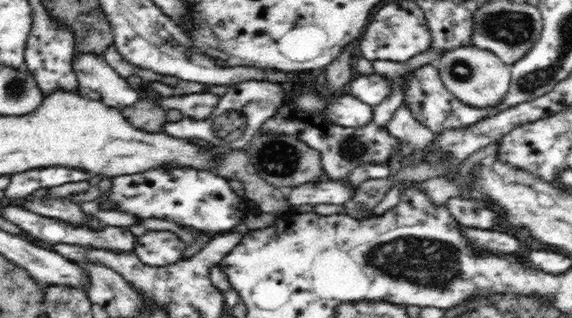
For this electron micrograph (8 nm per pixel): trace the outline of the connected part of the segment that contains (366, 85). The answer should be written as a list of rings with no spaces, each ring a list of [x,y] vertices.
[[[376,72],[369,75],[356,74],[350,84],[350,94],[373,107],[379,105],[385,97],[389,97],[393,89],[391,82]]]

